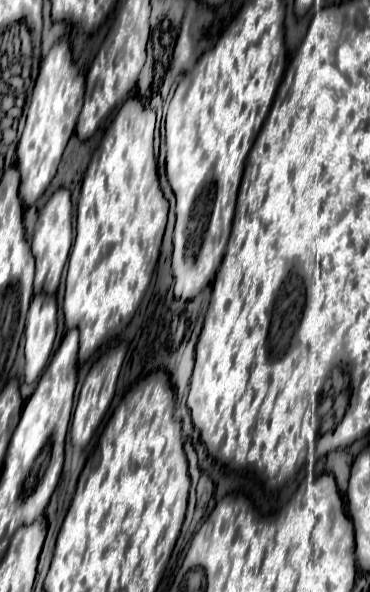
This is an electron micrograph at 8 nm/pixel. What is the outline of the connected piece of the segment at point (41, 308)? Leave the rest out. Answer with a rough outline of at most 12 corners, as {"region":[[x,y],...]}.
{"region":[[36,294],[26,318],[26,382],[46,370],[56,298]]}

